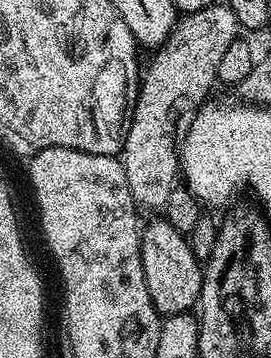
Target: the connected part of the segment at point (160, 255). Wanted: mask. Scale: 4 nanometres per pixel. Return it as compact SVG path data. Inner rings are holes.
M157 219L148 228L143 228L140 237L140 256L146 289L159 315L182 315L191 312L199 304L204 280L202 263L194 257L185 235L178 233L178 229L174 229L174 225L170 225L167 219Z

